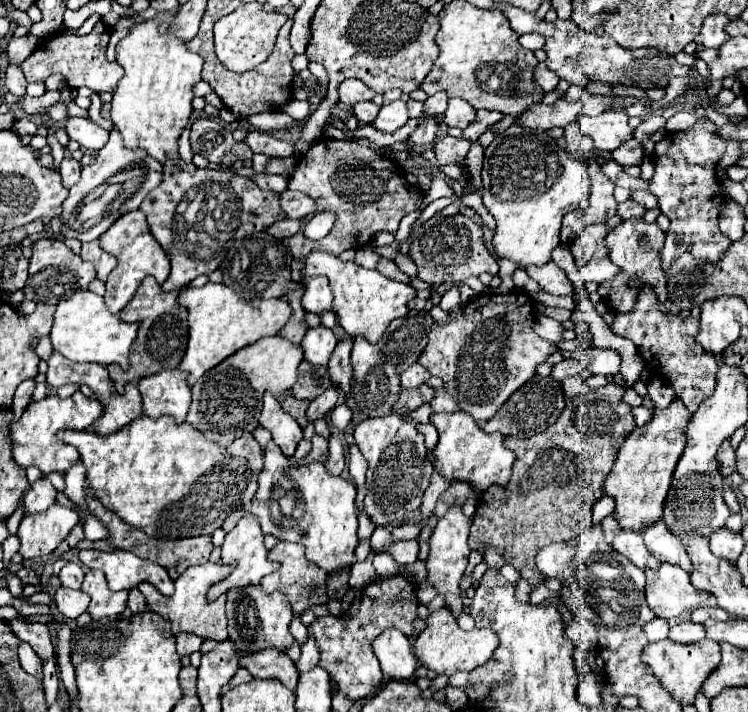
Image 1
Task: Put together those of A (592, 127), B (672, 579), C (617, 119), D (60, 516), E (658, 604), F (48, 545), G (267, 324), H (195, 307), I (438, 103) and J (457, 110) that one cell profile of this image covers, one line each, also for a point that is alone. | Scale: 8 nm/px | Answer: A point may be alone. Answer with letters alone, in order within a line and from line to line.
A C
B E
D F
G H
I
J

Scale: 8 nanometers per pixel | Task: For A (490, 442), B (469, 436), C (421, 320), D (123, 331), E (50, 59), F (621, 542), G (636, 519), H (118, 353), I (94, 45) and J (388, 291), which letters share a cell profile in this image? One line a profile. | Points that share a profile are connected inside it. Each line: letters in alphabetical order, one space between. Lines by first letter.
A B
C
D H
E I
F
G
J

